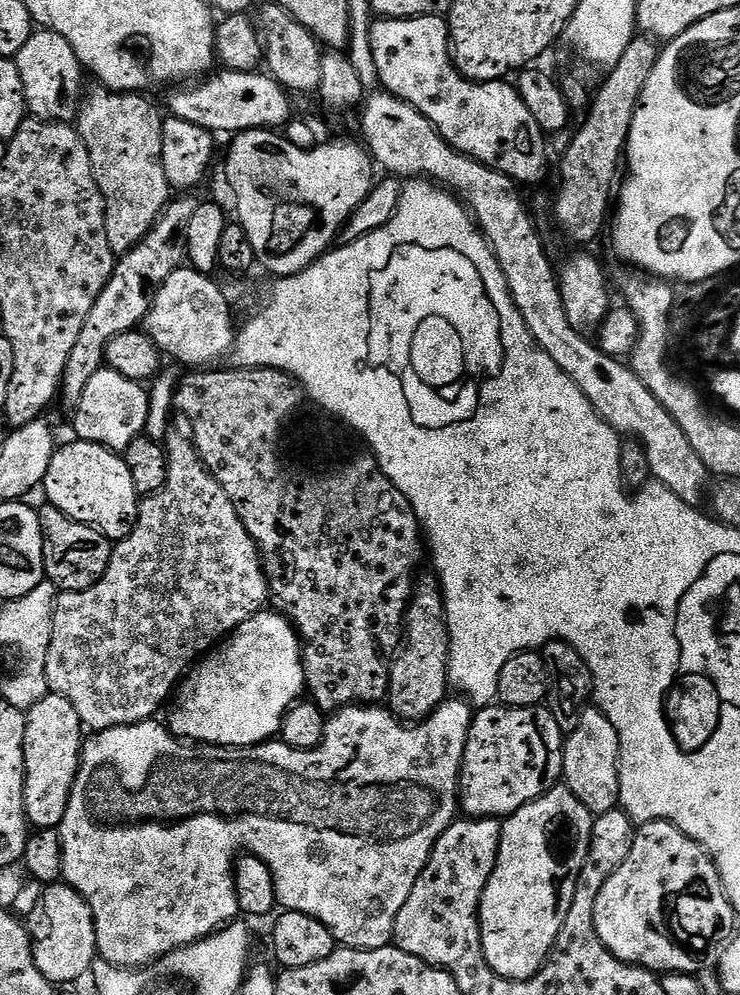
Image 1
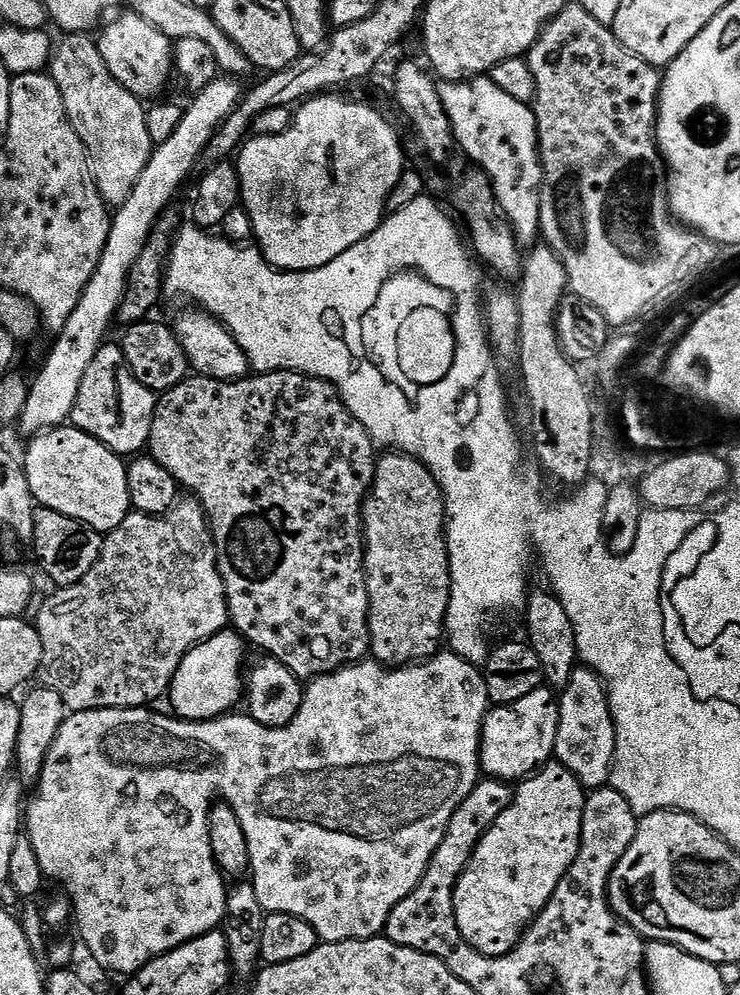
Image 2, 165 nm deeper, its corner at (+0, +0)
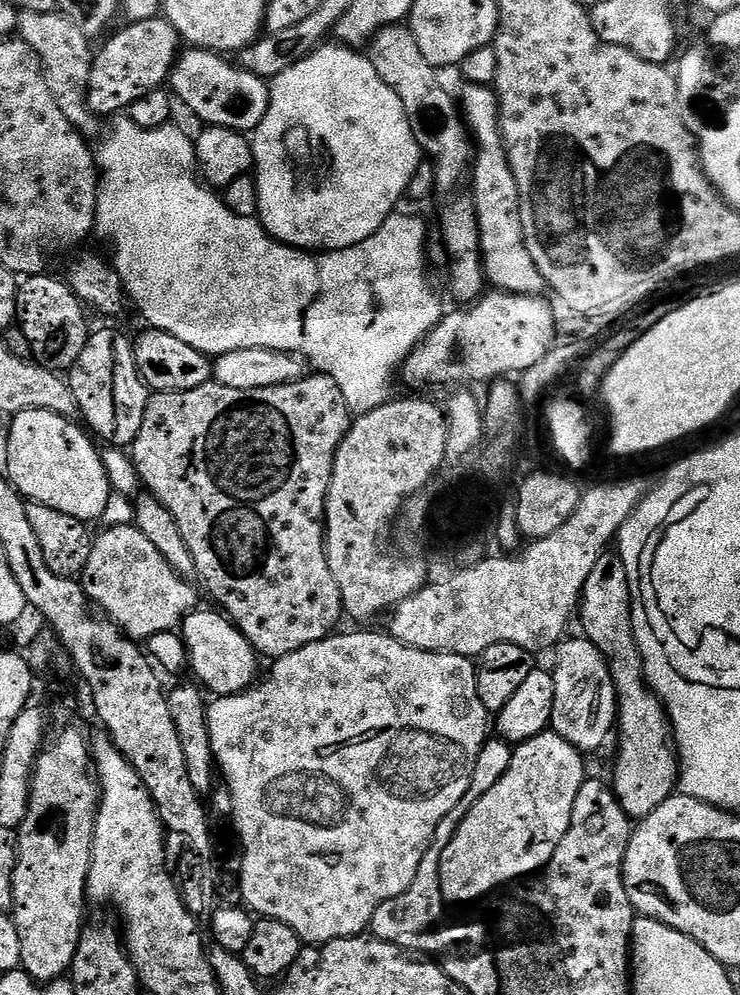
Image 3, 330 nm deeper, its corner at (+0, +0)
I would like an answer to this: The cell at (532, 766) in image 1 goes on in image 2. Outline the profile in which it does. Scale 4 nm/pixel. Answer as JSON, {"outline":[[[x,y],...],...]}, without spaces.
{"outline":[[[541,686],[513,704],[493,707],[480,731],[480,766],[485,777],[505,782],[528,779],[556,755],[560,702],[557,693]]]}

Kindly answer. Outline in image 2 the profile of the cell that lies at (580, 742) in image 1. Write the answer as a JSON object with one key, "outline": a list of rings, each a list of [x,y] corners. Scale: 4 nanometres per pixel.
{"outline":[[[587,666],[577,667],[569,684],[558,696],[560,717],[555,759],[586,790],[605,787],[612,779],[612,763],[616,749],[616,727],[608,705],[608,690],[603,680]]]}

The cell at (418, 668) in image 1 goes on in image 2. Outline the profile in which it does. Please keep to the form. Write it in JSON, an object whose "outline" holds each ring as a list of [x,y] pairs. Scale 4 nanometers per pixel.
{"outline":[[[389,451],[376,462],[372,490],[364,500],[364,576],[368,591],[370,656],[389,668],[432,659],[445,639],[444,619],[452,597],[444,495],[430,470],[414,456]]]}

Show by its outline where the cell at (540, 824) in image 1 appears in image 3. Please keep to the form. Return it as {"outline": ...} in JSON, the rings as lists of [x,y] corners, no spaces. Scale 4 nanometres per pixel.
{"outline":[[[551,730],[539,732],[534,738],[515,745],[506,774],[502,774],[490,791],[474,802],[470,814],[466,814],[458,830],[454,830],[450,846],[442,850],[440,885],[449,905],[472,904],[480,899],[483,901],[497,890],[544,870],[554,858],[562,838],[566,838],[566,830],[570,830],[574,798],[578,798],[578,790],[586,779],[583,759],[585,757],[580,749]]]}

